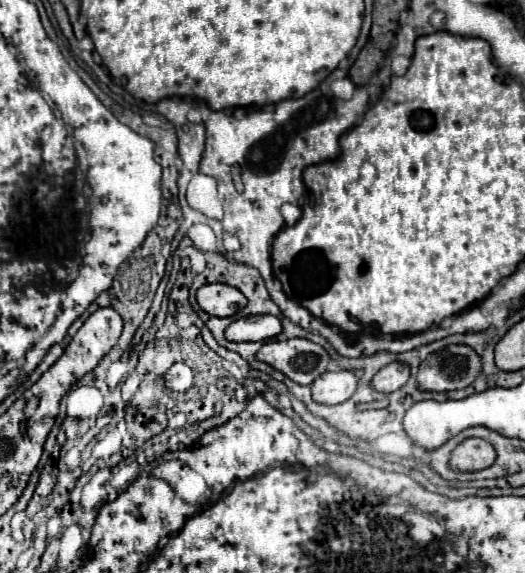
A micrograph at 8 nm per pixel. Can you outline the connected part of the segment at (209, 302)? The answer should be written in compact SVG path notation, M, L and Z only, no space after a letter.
M226 283L204 285L202 289L198 289L196 299L198 299L198 305L208 315L214 315L214 317L236 315L248 303L248 299L244 297L242 291L238 291L236 287L230 287Z

